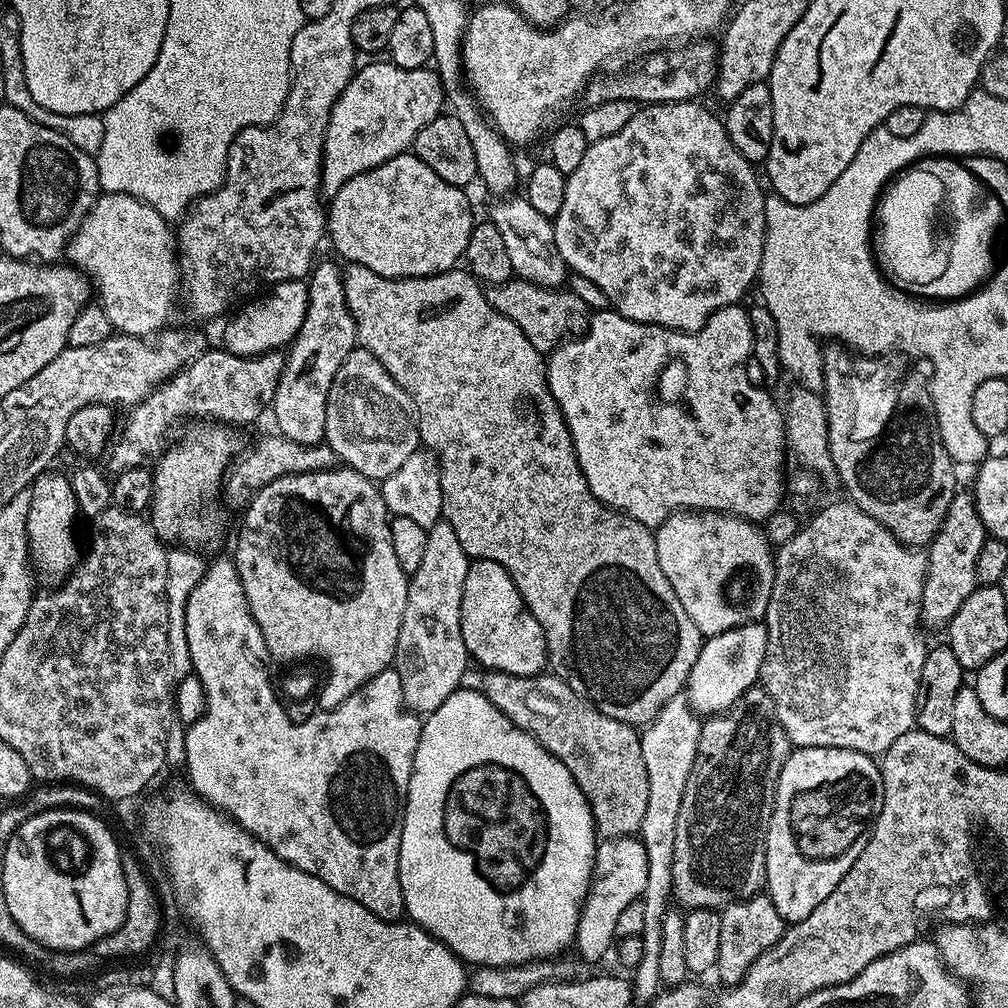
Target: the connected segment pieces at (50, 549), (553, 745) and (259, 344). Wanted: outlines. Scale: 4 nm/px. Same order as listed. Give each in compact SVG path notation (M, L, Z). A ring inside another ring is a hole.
M47 472L34 480L31 488L30 514L27 515L29 553L35 569L46 576L62 578L74 569L80 557L74 526L78 519L77 495L73 492L67 475Z
M488 670L484 689L484 696L494 702L494 706L498 706L498 710L502 710L502 714L514 722L514 726L526 730L526 734L533 736L547 752L563 762L566 770L570 770L574 782L578 782L582 794L588 800L596 831L601 837L636 836L639 833L642 818L646 818L650 782L646 778L646 762L642 762L640 732L633 725L621 724L619 720L612 720L602 714L581 693L574 691L561 676L555 674L515 676Z
M284 280L271 285L262 295L248 303L245 303L242 306L245 307L227 324L223 347L240 356L257 356L277 351L295 339L302 322L305 321L308 286L304 280Z

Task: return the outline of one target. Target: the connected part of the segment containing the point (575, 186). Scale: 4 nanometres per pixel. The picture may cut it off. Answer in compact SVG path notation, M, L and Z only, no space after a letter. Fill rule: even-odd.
M678 100L671 104L646 104L637 107L634 118L630 118L630 122L626 122L626 126L618 130L618 134L610 134L610 138L602 138L602 142L589 144L578 170L568 175L566 198L553 223L558 254L575 275L590 278L594 286L602 289L609 305L626 318L643 324L656 324L660 328L673 328L676 332L699 332L718 309L740 304L748 292L748 287L751 284L753 287L760 275L760 263L764 253L766 192L765 189L760 189L760 180L752 168L755 167L749 160L742 158L734 142L730 142L723 119L707 112L700 102Z

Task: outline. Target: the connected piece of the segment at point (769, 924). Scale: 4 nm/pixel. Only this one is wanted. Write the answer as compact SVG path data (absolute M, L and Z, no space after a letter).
M757 894L745 900L733 899L720 912L720 921L722 939L718 946L718 962L714 972L715 975L720 975L724 986L739 984L753 962L784 937L786 927L786 921L778 914L778 906L774 906L774 902L766 894Z

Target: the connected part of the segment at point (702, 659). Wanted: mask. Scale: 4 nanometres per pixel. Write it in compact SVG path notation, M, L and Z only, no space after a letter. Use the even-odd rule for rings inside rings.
M742 622L737 628L707 637L700 645L694 670L690 670L686 685L688 705L697 714L715 714L734 707L751 688L757 687L767 641L768 630L760 622Z

